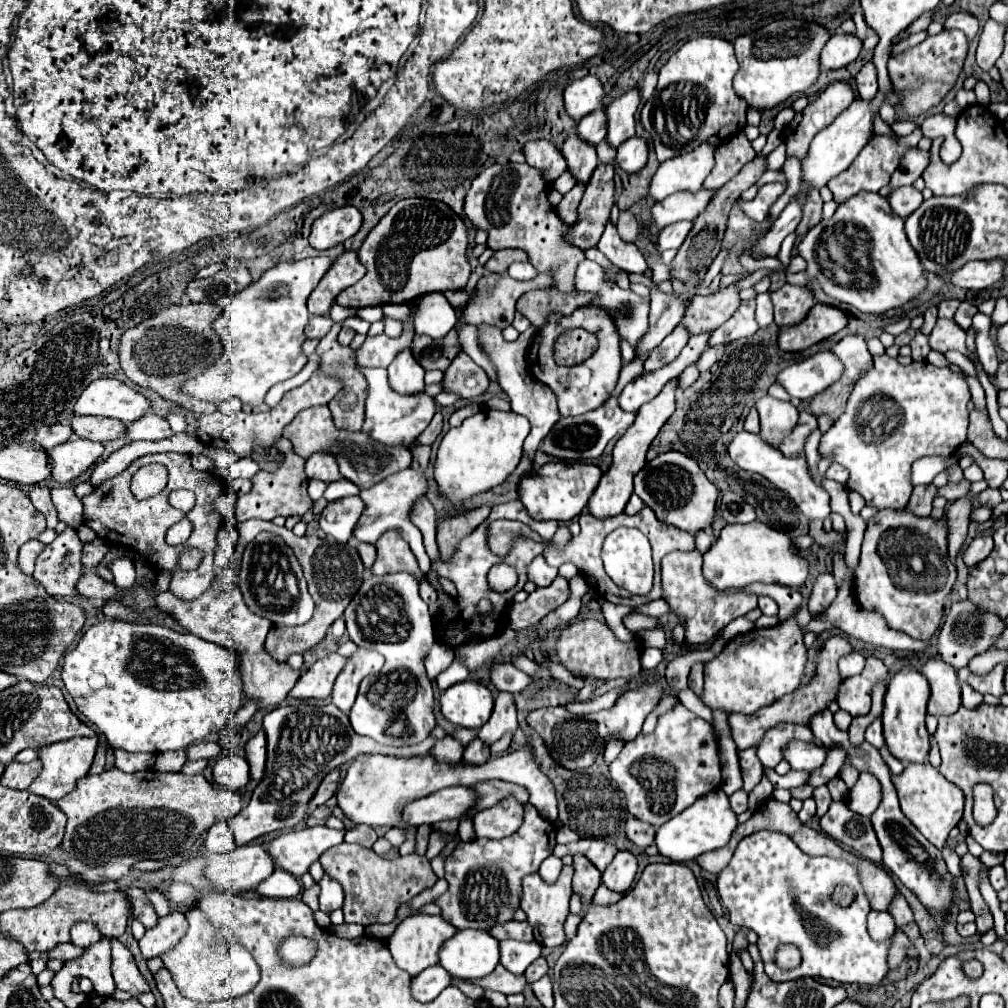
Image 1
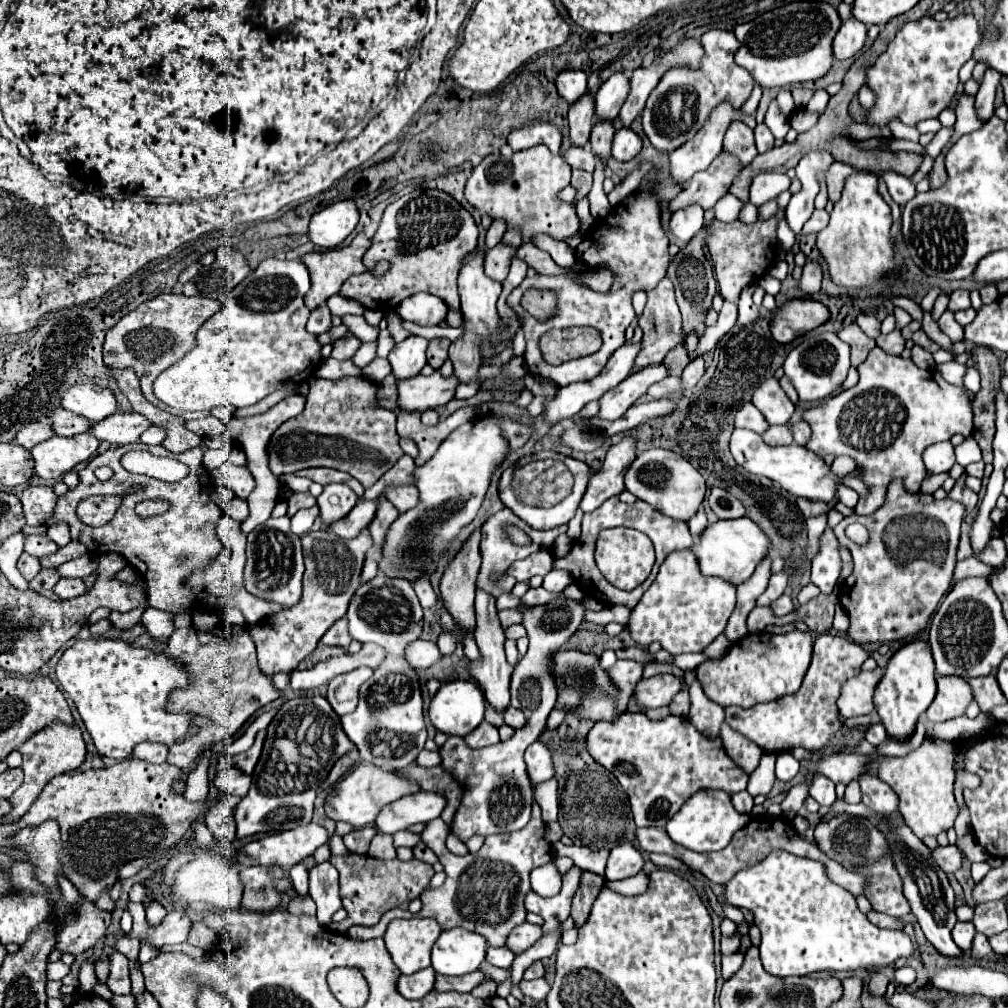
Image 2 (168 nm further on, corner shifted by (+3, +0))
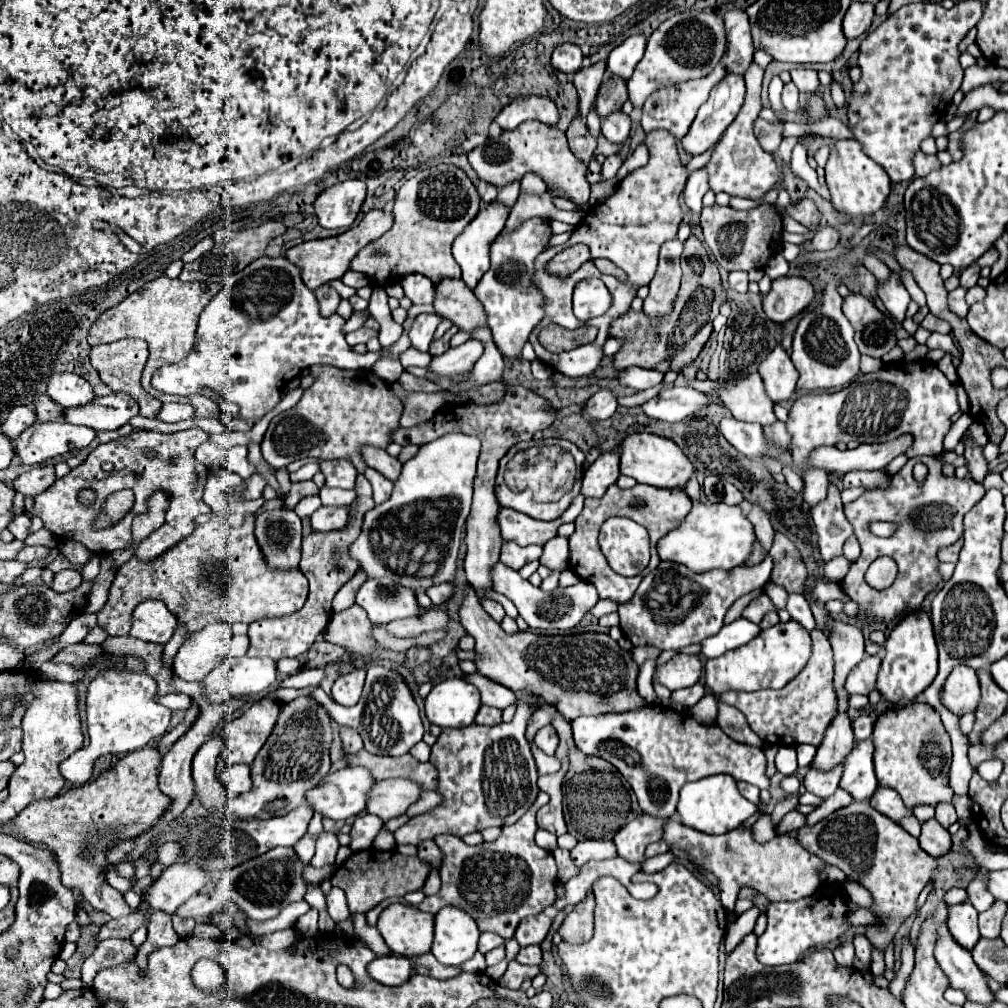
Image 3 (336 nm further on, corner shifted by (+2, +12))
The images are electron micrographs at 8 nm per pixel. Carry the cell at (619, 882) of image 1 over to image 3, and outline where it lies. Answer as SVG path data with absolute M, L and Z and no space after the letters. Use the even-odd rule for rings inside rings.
M649 814L637 816L633 822L623 826L613 842L617 846L617 856L621 856L627 862L643 862L645 860L645 848L651 842L657 842L661 838L661 826L665 820L661 818L649 818Z

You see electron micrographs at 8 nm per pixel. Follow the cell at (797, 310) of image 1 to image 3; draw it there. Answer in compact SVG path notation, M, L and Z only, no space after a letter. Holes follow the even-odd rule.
M821 228L819 232L815 232L815 236L811 240L811 248L827 252L837 246L837 240L839 240L839 234L833 228Z

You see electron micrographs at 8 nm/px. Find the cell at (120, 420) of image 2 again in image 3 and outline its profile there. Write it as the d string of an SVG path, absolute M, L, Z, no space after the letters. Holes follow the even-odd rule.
M113 392L103 398L95 398L89 406L65 410L65 420L71 424L83 424L93 430L117 430L139 414L137 402L123 392Z

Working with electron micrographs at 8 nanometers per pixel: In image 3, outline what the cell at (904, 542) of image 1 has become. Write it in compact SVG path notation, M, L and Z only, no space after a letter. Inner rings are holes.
M919 456L907 460L907 464L891 476L887 488L865 492L855 502L845 504L845 516L851 522L853 532L861 544L861 556L851 564L847 576L841 582L841 588L853 602L859 604L857 618L861 622L891 622L909 612L915 612L921 606L925 596L941 582L941 574L937 570L937 552L945 546L955 544L963 536L963 516L973 508L973 504L983 498L983 494L983 484L977 484L973 480L967 482L965 478L959 480L955 476L943 476L941 462L937 462L937 458ZM917 462L923 462L929 468L929 474L923 482L917 482L913 478L913 466ZM871 520L889 520L897 526L897 530L889 538L877 538L867 530L867 524ZM879 556L891 556L899 566L897 580L891 588L885 590L871 588L863 578L869 564Z

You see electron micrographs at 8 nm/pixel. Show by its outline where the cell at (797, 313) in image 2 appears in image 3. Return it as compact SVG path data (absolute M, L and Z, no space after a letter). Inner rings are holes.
M783 276L779 280L773 280L769 294L763 296L763 310L769 320L783 324L807 310L813 298L815 290L809 280L797 276Z

